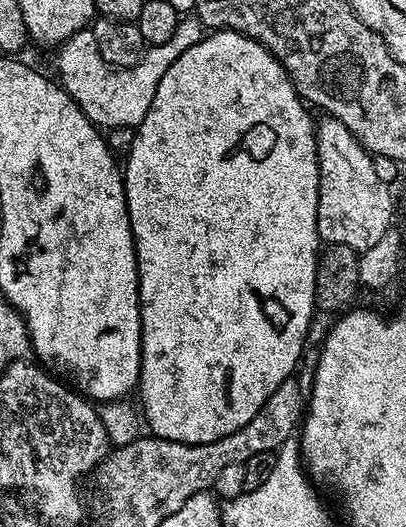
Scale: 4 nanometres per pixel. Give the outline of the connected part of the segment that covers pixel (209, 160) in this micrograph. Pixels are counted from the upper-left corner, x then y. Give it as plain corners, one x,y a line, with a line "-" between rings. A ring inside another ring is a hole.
214,30
214,31
211,31
211,32
210,32
210,33
209,33
209,34
206,34
206,35
203,35
203,37
202,37
202,40
201,40
201,41
200,41
200,42
196,42
196,46
192,46
192,47
191,47
191,48
189,48
189,49
188,49
188,50
184,50
184,54
180,54
180,58
176,58
176,62
172,62
172,66
168,66
168,70
164,70
164,78
160,78
160,86
156,86
156,98
152,98
152,106
148,106
148,114
144,114
144,122
143,122
143,123
142,123
142,124
140,124
140,125
138,125
138,127
137,127
137,128
135,128
135,129
133,129
133,132
132,132
132,136
134,136
134,141
132,141
132,142
131,142
131,144
130,144
130,153
128,153
128,154
127,154
127,156
126,156
126,164
125,164
125,160
124,160
124,183
125,183
125,185
126,185
126,209
127,209
127,210
128,210
128,214
129,214
129,215
130,215
130,225
131,225
131,226
132,226
132,234
133,234
133,235
134,235
134,253
135,253
135,254
136,254
136,258
137,258
137,259
138,259
138,301
139,301
139,302
140,302
140,318
141,318
141,319
142,319
142,365
141,365
141,366
140,366
140,374
139,374
139,375
138,375
138,386
137,386
137,389
136,389
136,396
139,396
139,398
140,398
140,399
142,399
142,408
141,408
141,404
140,404
140,412
141,412
141,415
142,415
142,416
143,416
143,417
144,417
144,424
145,424
145,427
146,427
146,424
147,424
147,426
148,426
148,427
150,427
150,428
147,428
147,429
149,429
149,431
150,431
150,432
151,432
151,433
153,433
153,435
155,435
155,436
159,436
159,438
160,438
160,439
161,439
161,440
171,440
171,441
172,441
172,442
180,442
180,443
181,443
181,444
207,444
207,443
208,443
208,442
216,442
216,441
217,441
217,440
219,440
219,439
220,439
220,438
228,438
228,434
236,434
236,430
240,430
240,429
241,429
241,428
242,428
242,427
244,427
244,426
245,426
245,424
247,424
247,423
248,423
248,422
252,422
252,418
256,418
256,414
257,414
257,413
258,413
258,411
259,411
259,410
260,410
260,406
264,406
264,402
268,402
268,398
272,398
272,394
273,394
273,393
274,393
274,391
275,391
275,390
276,390
276,386
280,386
280,385
281,385
281,384
283,384
283,383
284,383
284,382
285,382
285,380
289,380
289,379
291,379
291,377
293,377
293,376
294,376
294,375
295,375
295,373
294,373
294,367
296,367
296,366
297,366
297,364
298,364
298,359
300,359
300,358
301,358
301,356
302,356
302,348
303,348
303,349
305,349
305,348
306,348
306,347
307,347
307,343
306,343
306,336
307,336
307,334
308,334
308,333
310,333
310,322
311,322
311,320
313,320
313,319
314,319
314,317
315,317
315,315
316,315
316,307
315,307
315,303
314,303
314,284
315,284
315,282
316,282
316,272
317,272
317,262
318,262
318,258
319,258
319,253
320,253
320,241
319,241
319,239
318,239
318,199
319,199
319,198
320,198
320,166
319,166
319,165
318,165
318,147
317,147
317,146
316,146
316,120
315,120
315,117
313,117
313,118
312,118
312,117
310,117
310,112
309,112
309,111
310,111
310,112
311,112
311,109
310,109
310,108
309,108
309,107
307,107
307,105
306,105
306,104
305,104
305,103
304,103
304,101
303,101
303,99
302,99
302,97
301,97
301,96
299,96
299,95
298,95
298,90
297,90
297,88
295,88
295,86
294,86
294,84
293,84
293,83
292,83
292,81
290,81
290,75
288,75
288,74
287,74
287,72
286,72
286,71
285,71
285,70
284,70
284,66
283,66
283,65
282,65
282,63
281,63
281,62
279,62
279,61
278,61
278,60
277,60
277,58
276,58
276,57
274,57
274,55
273,55
273,54
272,54
272,53
270,53
270,51
268,51
268,50
267,50
267,48
265,48
265,47
264,47
264,46
260,46
260,42
256,42
256,41
255,41
255,40
253,40
253,39
252,39
252,38
248,38
248,37
247,37
247,36
245,36
245,35
244,35
244,34
240,34
240,33
239,33
239,32
227,32
227,31
225,31
225,30

